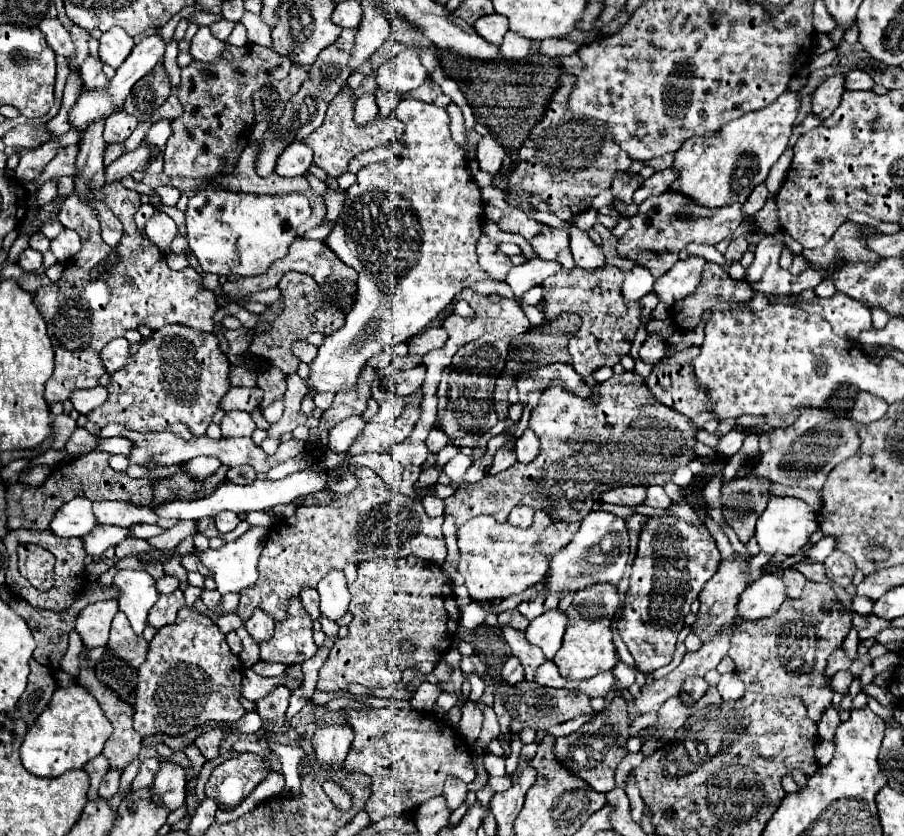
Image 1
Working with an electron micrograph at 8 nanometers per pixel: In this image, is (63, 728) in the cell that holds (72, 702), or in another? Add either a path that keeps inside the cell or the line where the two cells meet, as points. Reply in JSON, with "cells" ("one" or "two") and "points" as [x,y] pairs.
{"cells":"one","points":[[70,717]]}

